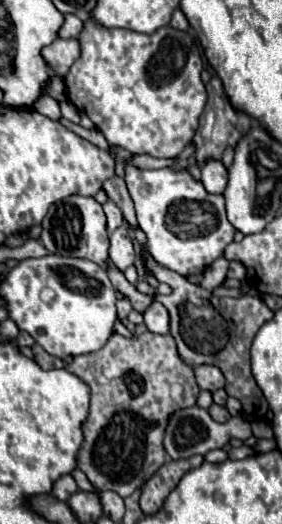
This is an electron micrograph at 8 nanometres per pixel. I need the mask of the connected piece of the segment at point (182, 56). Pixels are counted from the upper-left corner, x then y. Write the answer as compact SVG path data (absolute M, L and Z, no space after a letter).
M89 18L79 38L81 58L65 76L67 96L77 110L95 122L111 146L155 158L179 156L191 142L207 102L195 36L171 26L147 36L123 28L103 28Z

